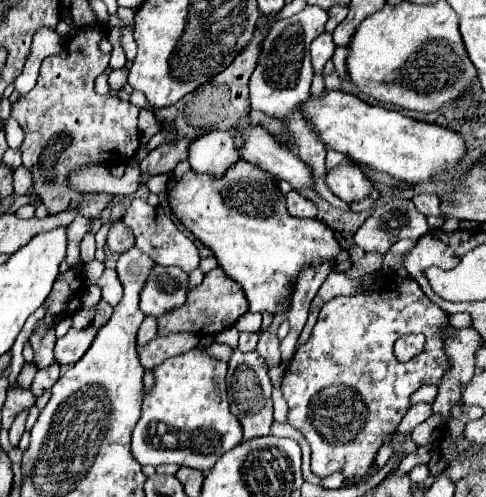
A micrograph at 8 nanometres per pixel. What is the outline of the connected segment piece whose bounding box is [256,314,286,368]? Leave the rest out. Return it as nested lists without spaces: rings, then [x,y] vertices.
[[[274,314],[274,320],[272,324],[260,334],[260,340],[258,340],[258,354],[266,360],[266,366],[272,368],[272,366],[278,366],[280,364],[280,340],[276,336],[278,332],[278,326],[286,320],[286,314]]]

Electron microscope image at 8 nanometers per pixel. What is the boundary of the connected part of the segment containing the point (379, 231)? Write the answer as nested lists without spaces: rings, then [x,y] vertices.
[[[392,198],[390,202],[376,206],[370,218],[354,234],[354,242],[364,252],[386,252],[394,242],[402,238],[418,240],[430,228],[424,224],[424,214],[420,214],[412,200]]]

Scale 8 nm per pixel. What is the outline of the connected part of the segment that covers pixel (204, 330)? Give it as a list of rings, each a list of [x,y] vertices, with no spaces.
[[[220,268],[210,270],[204,276],[204,282],[188,292],[188,298],[180,310],[172,310],[158,318],[158,336],[166,336],[170,332],[192,332],[198,336],[214,336],[238,322],[242,314],[248,312],[248,302],[242,288],[230,280]]]

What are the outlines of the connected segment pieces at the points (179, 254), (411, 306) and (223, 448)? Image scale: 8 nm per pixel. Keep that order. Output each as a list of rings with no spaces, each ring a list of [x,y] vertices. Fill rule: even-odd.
[[[134,198],[128,212],[126,212],[126,216],[124,216],[124,222],[134,232],[136,248],[140,248],[144,254],[148,254],[156,264],[178,266],[186,274],[190,274],[192,270],[198,268],[198,264],[200,264],[198,248],[194,246],[194,242],[182,230],[178,230],[178,226],[164,214],[164,210],[152,208],[152,206],[146,204],[146,200]]]
[[[382,276],[374,290],[354,296],[336,296],[322,306],[312,336],[294,354],[282,380],[282,392],[288,402],[288,422],[308,440],[312,448],[312,472],[318,478],[334,472],[354,478],[370,472],[384,438],[396,430],[398,422],[408,412],[410,394],[424,384],[438,386],[440,378],[446,374],[448,356],[444,354],[444,338],[448,338],[448,330],[452,330],[448,314],[428,300],[418,282],[410,276]],[[418,332],[426,336],[424,352],[406,364],[398,362],[394,356],[394,342],[400,336]]]
[[[198,344],[194,350],[168,358],[152,370],[154,386],[144,390],[142,414],[132,432],[132,454],[146,466],[178,464],[208,472],[222,454],[242,442],[242,428],[230,414],[226,398],[226,362],[212,358],[206,352],[208,344]]]

